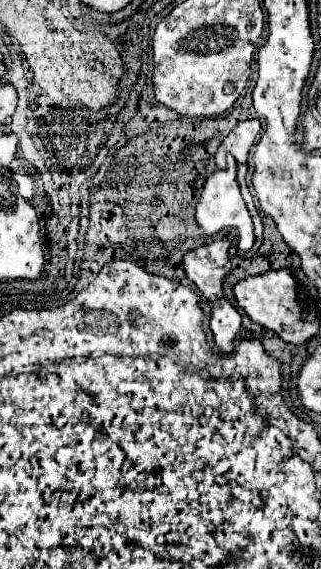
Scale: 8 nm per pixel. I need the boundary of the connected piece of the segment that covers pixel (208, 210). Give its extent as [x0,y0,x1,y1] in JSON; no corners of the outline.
[196,156,254,252]

